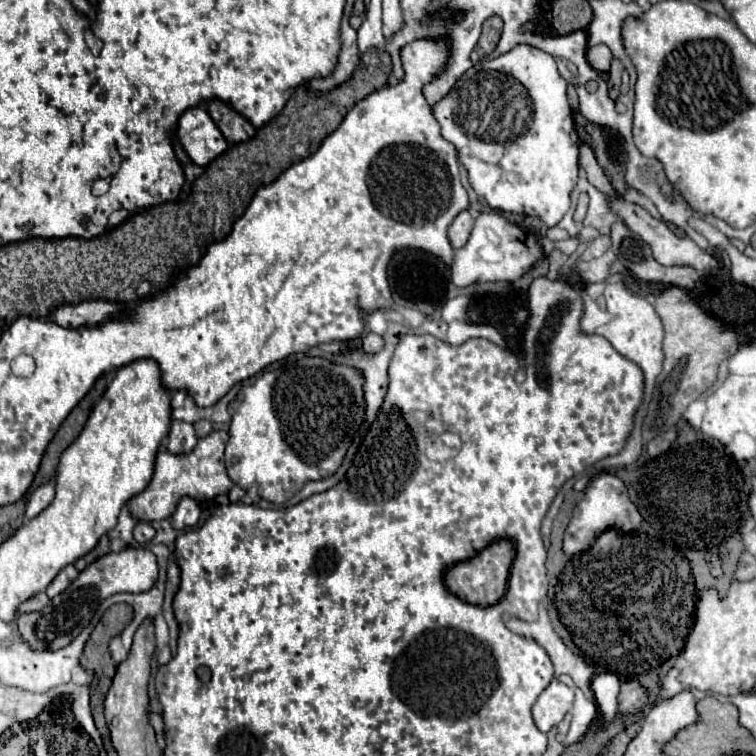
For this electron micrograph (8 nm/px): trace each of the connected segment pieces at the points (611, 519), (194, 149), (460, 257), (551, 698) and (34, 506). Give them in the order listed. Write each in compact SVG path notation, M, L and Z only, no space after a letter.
M600 473L598 477L594 477L590 481L590 485L586 489L588 491L586 491L584 499L576 505L572 521L570 521L570 525L566 529L566 535L564 535L564 551L568 555L582 553L582 549L588 549L602 531L610 529L610 525L614 525L616 529L620 529L624 533L636 531L636 529L642 527L642 515L630 503L626 485L618 477L614 477L610 473Z
M202 107L186 109L180 115L176 135L188 157L200 167L206 167L228 147L220 129L214 125L210 115Z
M498 211L480 213L476 225L470 233L470 239L464 247L454 251L452 265L452 283L456 287L468 287L472 283L486 281L516 281L520 279L534 263L542 259L542 247L538 243L536 233L530 233L518 225L512 225Z
M554 677L532 707L536 727L542 733L548 733L554 725L558 725L564 719L564 715L572 709L572 703L574 703L572 683Z
M52 483L40 485L36 491L32 491L32 495L26 503L26 517L28 519L36 517L42 509L46 509L46 505L50 505L52 499L54 499L54 485Z

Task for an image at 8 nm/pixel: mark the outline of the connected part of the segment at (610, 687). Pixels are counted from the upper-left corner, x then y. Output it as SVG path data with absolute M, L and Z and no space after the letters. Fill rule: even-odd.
M600 673L592 681L592 691L598 703L600 717L604 721L612 721L618 713L618 691L620 691L620 681L614 673Z

